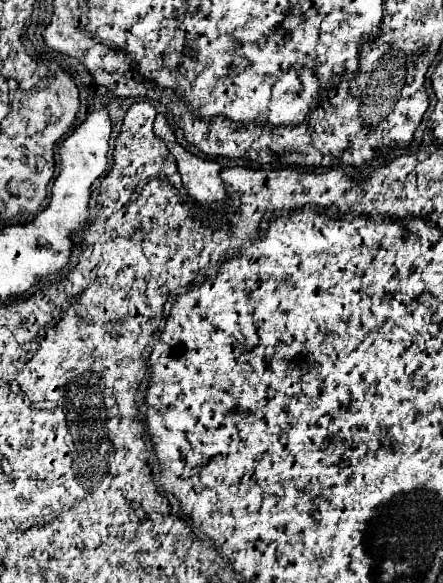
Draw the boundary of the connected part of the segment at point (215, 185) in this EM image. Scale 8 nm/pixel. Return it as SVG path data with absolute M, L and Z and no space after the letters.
M162 113L154 121L154 131L162 139L166 139L170 153L178 161L178 171L182 175L182 183L184 183L188 195L194 199L194 203L200 209L212 209L212 211L224 209L226 189L224 189L224 181L220 177L222 165L216 161L206 161L206 159L190 153L188 149L184 149L178 143L172 127L166 123L166 117Z

